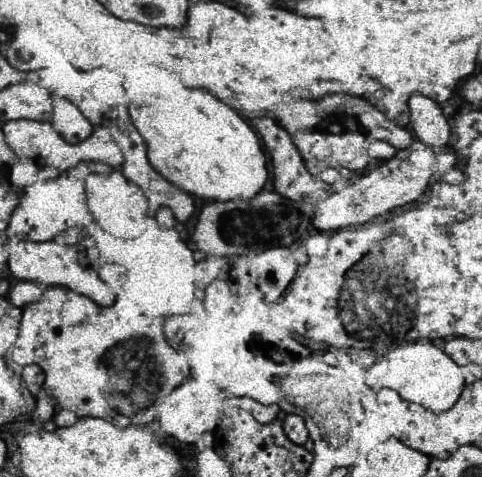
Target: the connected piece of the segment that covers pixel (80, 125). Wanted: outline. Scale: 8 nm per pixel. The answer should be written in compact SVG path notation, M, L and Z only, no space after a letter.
M54 97L52 125L56 127L56 133L68 143L84 141L94 129L92 123L80 113L80 109L62 97Z

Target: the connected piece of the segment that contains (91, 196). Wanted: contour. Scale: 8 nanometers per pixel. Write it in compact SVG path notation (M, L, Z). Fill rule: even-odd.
M112 169L108 175L92 173L86 177L86 195L88 195L88 209L94 221L114 237L132 239L144 231L144 217L148 215L148 199L136 183L124 179L122 171Z

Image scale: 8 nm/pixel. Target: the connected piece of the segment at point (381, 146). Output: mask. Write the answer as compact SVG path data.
M374 141L370 147L368 147L368 155L372 159L392 159L392 155L396 155L396 147L392 147L390 143L380 143L380 141Z

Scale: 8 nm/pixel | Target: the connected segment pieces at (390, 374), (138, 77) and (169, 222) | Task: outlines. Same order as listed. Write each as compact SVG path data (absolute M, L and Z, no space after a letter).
M418 339L390 349L378 363L366 369L366 385L372 389L394 389L410 403L418 403L434 413L442 413L458 401L464 387L464 377L460 373L460 365L456 365L440 347L436 347L432 341Z
M140 65L126 79L130 117L148 143L150 165L170 183L202 199L252 199L268 181L262 144L236 109L204 89L190 89L156 65Z
M168 207L158 209L156 221L158 221L162 227L174 227L174 225L176 225L176 219L174 219L174 215L172 215L172 211L170 211Z

